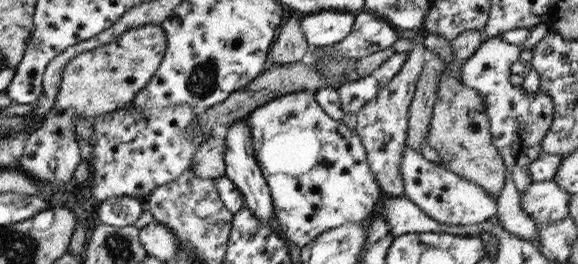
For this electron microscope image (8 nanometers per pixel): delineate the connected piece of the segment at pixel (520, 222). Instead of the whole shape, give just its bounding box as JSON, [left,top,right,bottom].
[496,167,541,247]

